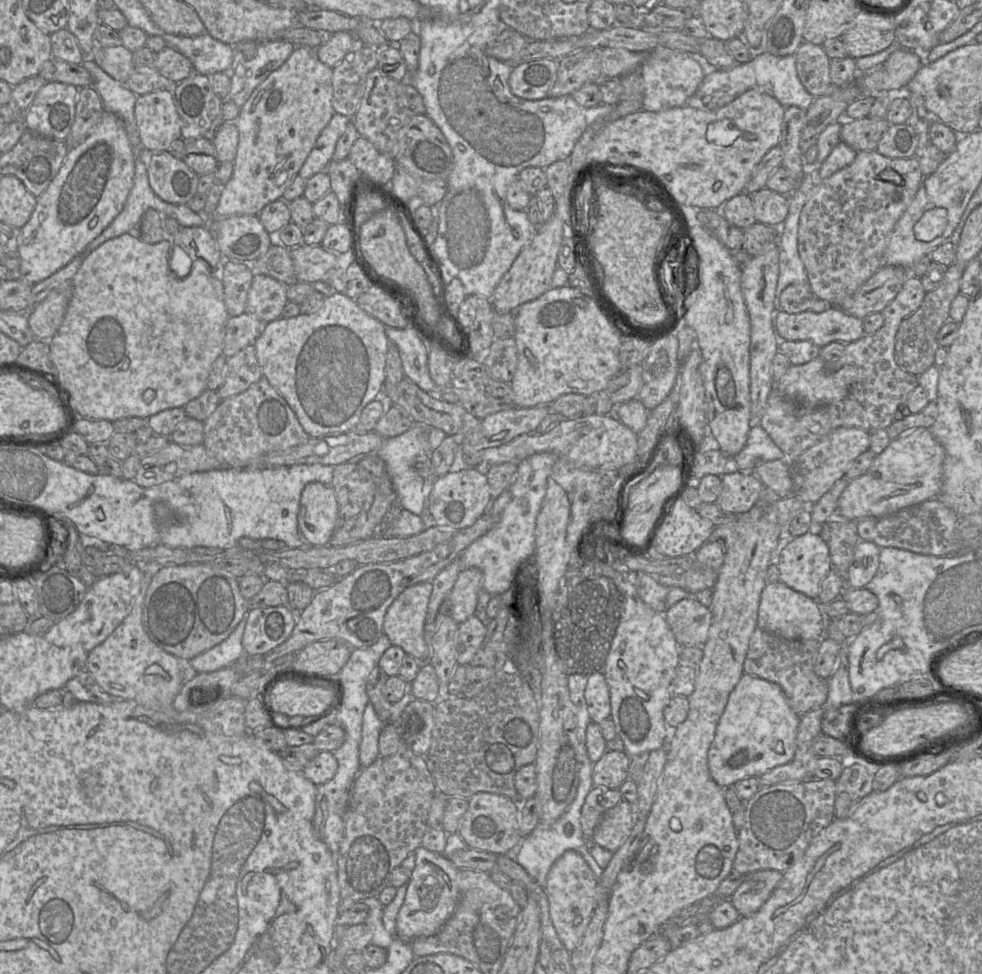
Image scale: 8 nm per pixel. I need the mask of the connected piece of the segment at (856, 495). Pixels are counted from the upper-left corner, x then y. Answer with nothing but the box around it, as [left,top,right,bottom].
[838,428,945,521]

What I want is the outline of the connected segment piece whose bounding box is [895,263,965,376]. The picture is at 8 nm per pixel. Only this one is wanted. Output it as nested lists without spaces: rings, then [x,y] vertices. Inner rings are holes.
[[[957,263],[948,266],[941,284],[927,292],[920,307],[901,322],[895,338],[895,359],[905,371],[918,376],[934,364],[935,353],[939,348],[937,335],[943,324],[950,319],[951,302],[960,293],[964,268]]]

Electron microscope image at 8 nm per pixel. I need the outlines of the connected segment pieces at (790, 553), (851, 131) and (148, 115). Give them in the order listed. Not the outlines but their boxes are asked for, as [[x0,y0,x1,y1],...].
[[778,534,832,599],[841,118,890,152],[134,88,182,153]]

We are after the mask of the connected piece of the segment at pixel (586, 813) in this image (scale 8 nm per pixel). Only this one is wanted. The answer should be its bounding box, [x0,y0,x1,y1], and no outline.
[581,786,623,838]

